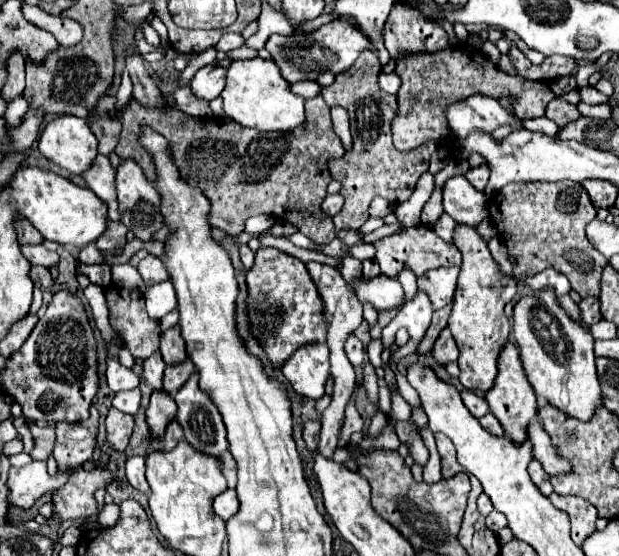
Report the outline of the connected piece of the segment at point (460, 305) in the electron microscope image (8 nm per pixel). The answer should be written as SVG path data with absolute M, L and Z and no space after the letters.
M456 226L454 244L462 252L462 270L458 276L448 328L460 348L458 380L466 390L486 392L494 386L494 378L498 374L498 354L510 336L510 322L504 314L504 306L516 294L516 280L498 276L498 264L492 260L488 244L478 236L476 228Z

